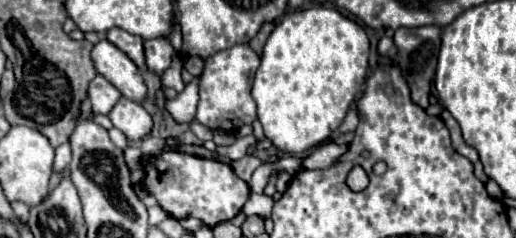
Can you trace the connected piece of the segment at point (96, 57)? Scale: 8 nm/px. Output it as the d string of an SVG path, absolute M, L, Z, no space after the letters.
M100 39L92 47L90 57L96 71L104 75L124 97L138 103L146 97L146 85L142 73L138 71L134 61L130 61L128 55L122 53L108 39Z

